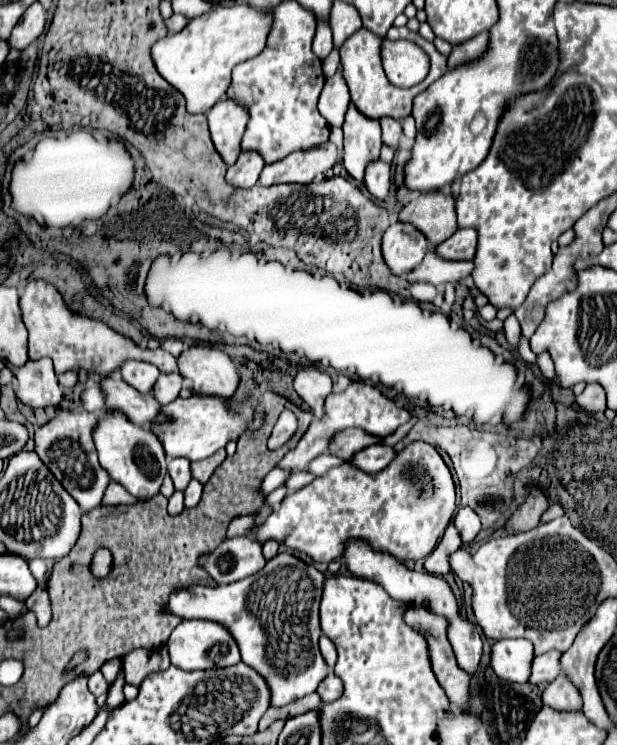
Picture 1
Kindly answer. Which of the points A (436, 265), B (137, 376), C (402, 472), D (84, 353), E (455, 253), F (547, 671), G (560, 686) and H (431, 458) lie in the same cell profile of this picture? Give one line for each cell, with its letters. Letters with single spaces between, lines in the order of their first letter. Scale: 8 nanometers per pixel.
A
B
C H
D
E
F
G

